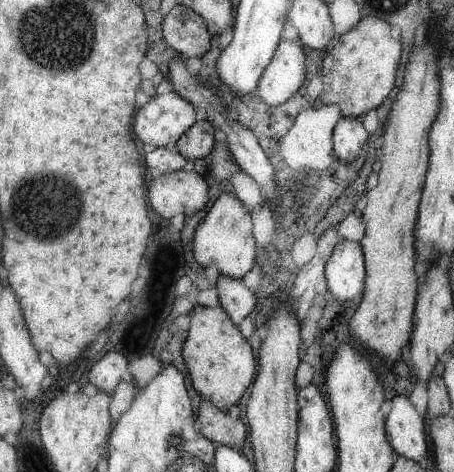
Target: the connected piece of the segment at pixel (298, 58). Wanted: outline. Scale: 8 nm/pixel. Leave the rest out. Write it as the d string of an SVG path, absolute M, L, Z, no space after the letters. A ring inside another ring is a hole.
M282 40L257 83L255 95L271 107L293 97L305 83L307 53L299 41Z

